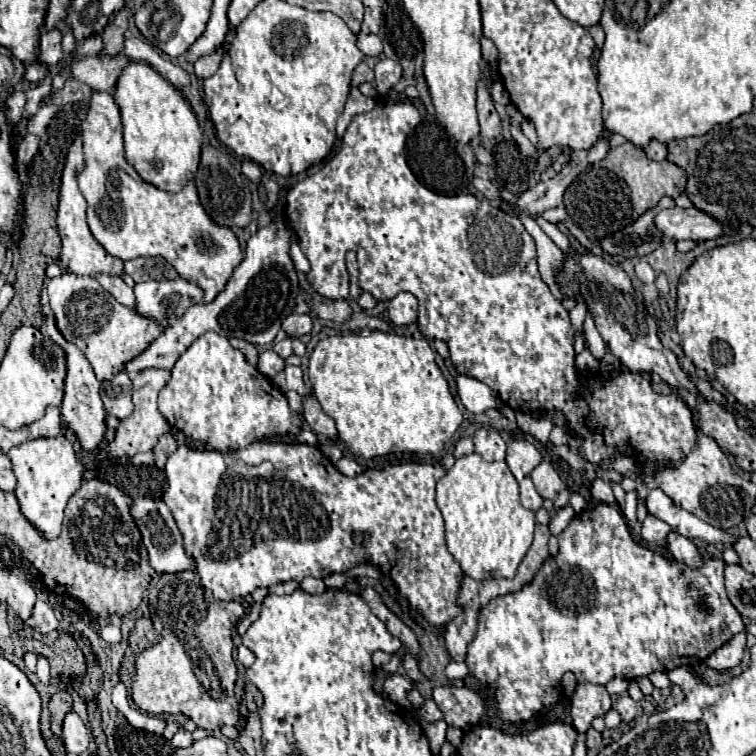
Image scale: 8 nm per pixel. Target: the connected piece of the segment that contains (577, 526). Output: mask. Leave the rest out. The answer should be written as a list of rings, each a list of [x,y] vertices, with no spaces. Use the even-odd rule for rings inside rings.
[[[599,504],[593,510],[579,512],[573,518],[573,522],[557,536],[557,540],[559,540],[559,552],[557,552],[557,556],[549,556],[541,564],[539,572],[535,574],[535,578],[529,584],[525,584],[521,590],[517,590],[513,594],[505,594],[505,596],[493,598],[491,608],[479,610],[479,614],[477,614],[477,634],[475,634],[475,638],[467,646],[465,664],[469,666],[469,672],[479,682],[485,682],[493,690],[493,694],[497,698],[499,718],[505,720],[505,722],[529,722],[531,718],[549,712],[559,702],[559,698],[561,698],[561,692],[553,694],[553,690],[561,690],[561,678],[563,678],[565,672],[573,672],[577,676],[577,684],[583,684],[583,682],[607,684],[609,680],[613,680],[617,676],[625,678],[625,680],[635,680],[637,676],[649,676],[651,672],[657,672],[657,670],[659,672],[669,672],[669,670],[673,670],[677,666],[695,666],[695,664],[703,662],[713,650],[717,650],[719,646],[723,646],[725,642],[729,642],[729,638],[733,634],[745,630],[743,618],[733,608],[733,604],[729,602],[725,586],[723,586],[723,568],[725,568],[723,560],[705,562],[699,570],[691,570],[691,568],[687,568],[681,562],[667,560],[665,556],[649,550],[643,544],[637,544],[631,538],[627,520],[625,520],[625,516],[621,514],[621,510],[617,506]],[[701,600],[707,604],[707,608],[699,606]]]

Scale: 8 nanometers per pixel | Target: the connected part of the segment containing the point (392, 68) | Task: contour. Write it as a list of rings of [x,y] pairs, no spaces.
[[[381,58],[373,68],[375,82],[377,82],[377,86],[383,86],[383,88],[391,88],[393,84],[397,84],[401,78],[401,72],[403,72],[401,66],[389,58]]]

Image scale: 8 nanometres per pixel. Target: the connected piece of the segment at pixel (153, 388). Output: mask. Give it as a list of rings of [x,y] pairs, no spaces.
[[[147,368],[147,370],[135,372],[131,376],[133,376],[133,404],[135,404],[135,410],[133,410],[133,414],[127,420],[119,422],[115,440],[111,444],[107,444],[107,448],[97,456],[97,460],[101,460],[105,454],[111,456],[111,458],[119,458],[119,456],[133,456],[137,452],[153,450],[155,444],[157,444],[157,440],[163,434],[171,432],[169,422],[161,416],[161,412],[157,408],[157,394],[169,382],[171,372],[169,370],[159,370],[159,368]]]

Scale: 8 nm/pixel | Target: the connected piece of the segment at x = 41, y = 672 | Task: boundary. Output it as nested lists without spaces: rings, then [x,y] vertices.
[[[40,656],[36,665],[36,674],[39,680],[45,684],[49,685],[51,676],[50,676],[50,665],[49,661],[45,656]]]

